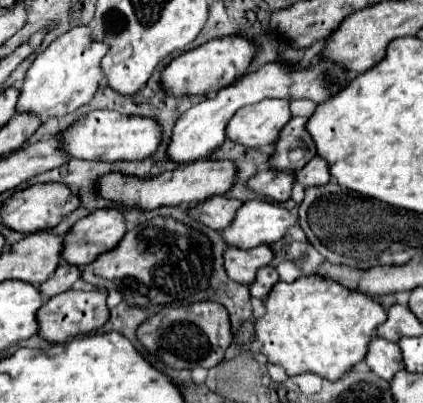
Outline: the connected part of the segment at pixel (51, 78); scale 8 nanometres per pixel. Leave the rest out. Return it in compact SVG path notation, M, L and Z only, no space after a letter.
M86 25L60 35L42 53L38 53L38 57L26 71L16 103L16 113L32 113L40 119L64 117L68 113L74 113L94 97L102 81L100 61L106 53L108 45L94 43L90 39L90 27Z

